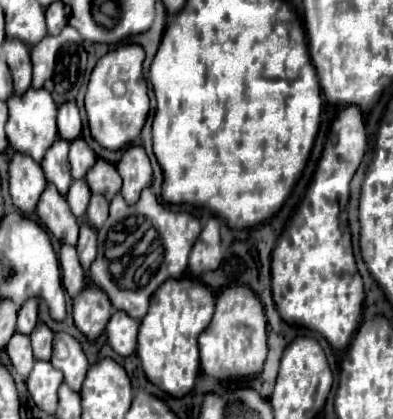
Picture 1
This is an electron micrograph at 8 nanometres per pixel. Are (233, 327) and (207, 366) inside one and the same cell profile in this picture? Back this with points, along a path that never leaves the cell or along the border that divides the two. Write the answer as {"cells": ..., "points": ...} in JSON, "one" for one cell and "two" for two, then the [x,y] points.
{"cells":"one","points":[[212,351]]}

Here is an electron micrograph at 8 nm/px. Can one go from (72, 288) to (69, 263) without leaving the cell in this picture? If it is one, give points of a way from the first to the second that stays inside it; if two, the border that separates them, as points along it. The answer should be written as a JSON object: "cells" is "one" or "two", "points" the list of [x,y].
{"cells":"one","points":[[71,276]]}

